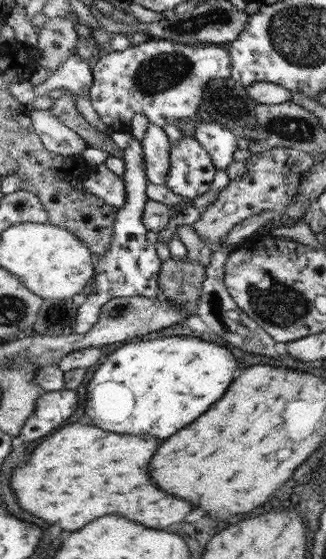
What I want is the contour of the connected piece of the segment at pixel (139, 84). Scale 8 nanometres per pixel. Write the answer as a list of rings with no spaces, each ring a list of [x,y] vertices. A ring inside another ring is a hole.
[[[151,38],[144,43],[131,45],[126,50],[112,51],[99,58],[91,67],[93,85],[89,92],[94,110],[101,121],[112,132],[131,132],[130,120],[135,114],[144,114],[150,124],[164,127],[166,124],[178,126],[178,119],[188,119],[192,124],[203,122],[200,116],[201,104],[205,96],[206,83],[215,78],[231,78],[231,55],[223,46],[198,43],[187,45],[171,40]]]

